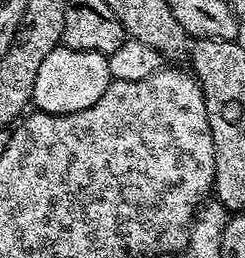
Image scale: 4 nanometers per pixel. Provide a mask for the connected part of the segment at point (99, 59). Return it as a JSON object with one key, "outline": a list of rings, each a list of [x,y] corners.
{"outline":[[[60,47],[49,51],[37,70],[31,100],[41,113],[76,113],[101,99],[112,83],[109,75],[108,54],[97,51],[77,51]]]}

